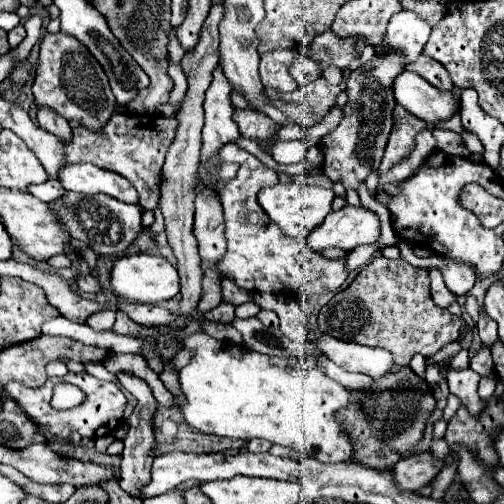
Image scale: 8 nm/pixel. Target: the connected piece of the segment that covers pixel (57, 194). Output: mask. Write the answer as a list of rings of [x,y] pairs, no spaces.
[[[47,180],[43,184],[31,184],[27,186],[27,192],[33,194],[35,198],[43,200],[43,202],[51,202],[51,200],[57,200],[65,194],[65,190],[61,188],[61,184],[57,180]]]

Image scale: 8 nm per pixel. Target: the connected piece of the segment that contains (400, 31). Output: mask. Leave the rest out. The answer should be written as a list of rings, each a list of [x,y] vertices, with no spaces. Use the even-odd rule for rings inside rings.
[[[401,10],[393,14],[393,18],[389,20],[381,48],[403,50],[405,64],[409,64],[421,54],[429,34],[431,34],[431,26],[423,16],[419,16],[413,10]]]

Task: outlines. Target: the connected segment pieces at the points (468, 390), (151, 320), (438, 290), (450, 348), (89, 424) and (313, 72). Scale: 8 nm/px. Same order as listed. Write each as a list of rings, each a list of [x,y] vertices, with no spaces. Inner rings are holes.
[[[471,368],[467,370],[449,370],[447,372],[447,382],[451,394],[459,396],[461,406],[469,410],[473,416],[485,412],[485,402],[477,394],[477,384],[479,384],[479,374],[473,372]]]
[[[111,304],[107,308],[125,310],[133,322],[139,322],[143,326],[163,326],[179,318],[179,314],[173,314],[161,306],[147,306],[147,304]]]
[[[429,270],[429,276],[431,276],[431,298],[439,308],[447,308],[453,302],[457,302],[457,296],[453,292],[449,292],[449,288],[445,286],[445,282],[437,270]]]
[[[449,342],[449,344],[445,344],[437,354],[434,356],[430,356],[426,358],[426,364],[433,364],[433,362],[443,362],[443,360],[449,360],[449,358],[453,358],[457,352],[461,350],[461,344],[459,342]]]
[[[67,372],[65,376],[59,376],[59,378],[49,378],[41,388],[33,390],[25,384],[19,384],[19,382],[9,382],[5,384],[5,392],[17,400],[17,404],[23,408],[23,412],[39,426],[47,428],[47,432],[53,434],[53,440],[55,444],[61,444],[65,440],[71,438],[73,432],[81,434],[81,438],[97,438],[99,434],[113,434],[119,424],[121,424],[121,418],[123,418],[123,410],[125,410],[125,394],[119,390],[117,384],[113,382],[105,382],[105,380],[99,380],[87,372]],[[57,384],[73,384],[77,386],[83,394],[85,394],[85,402],[81,402],[79,406],[75,408],[69,408],[69,410],[55,410],[51,406],[51,396],[53,396],[53,388]]]
[[[299,56],[297,58],[297,64],[293,66],[293,76],[297,78],[297,82],[301,86],[307,86],[307,84],[315,82],[321,76],[321,70],[319,70],[319,66],[311,58]]]

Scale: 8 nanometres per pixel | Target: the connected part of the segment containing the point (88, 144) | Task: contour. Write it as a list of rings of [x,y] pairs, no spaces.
[[[115,114],[113,122],[109,122],[101,134],[93,134],[85,128],[73,128],[71,140],[61,140],[65,160],[69,162],[91,162],[95,166],[113,170],[125,176],[139,192],[139,206],[145,210],[153,210],[159,204],[157,190],[157,174],[161,172],[161,164],[165,160],[167,148],[173,142],[173,132],[177,128],[175,118],[165,118],[161,114]]]

